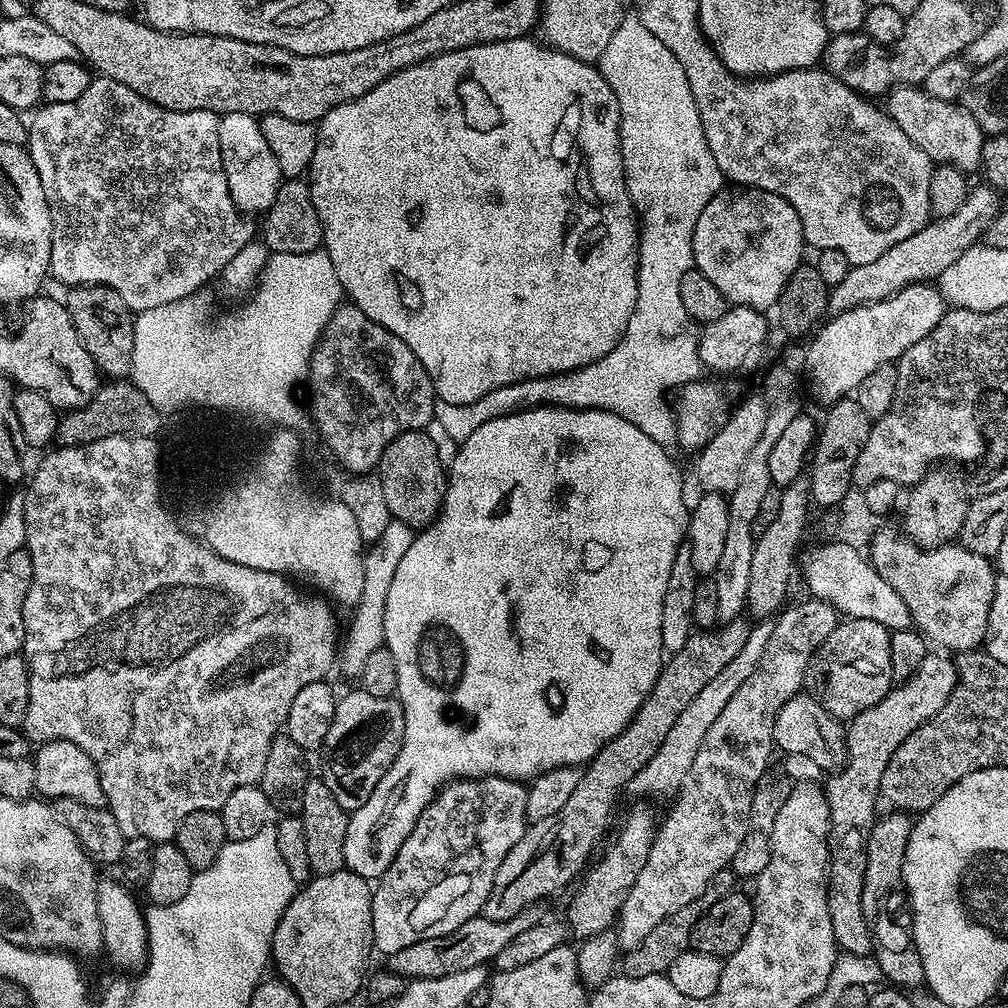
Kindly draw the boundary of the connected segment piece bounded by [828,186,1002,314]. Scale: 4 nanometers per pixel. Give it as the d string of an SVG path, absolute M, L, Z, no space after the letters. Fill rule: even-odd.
M991 186L983 187L973 187L966 202L962 202L962 206L958 206L954 214L933 219L922 230L906 238L906 242L890 246L890 250L886 250L886 254L881 254L879 258L874 258L874 262L851 265L846 278L830 288L828 312L839 314L863 304L890 298L911 284L939 281L942 270L947 270L951 264L958 262L958 258L962 258L962 254L966 254L966 250L981 243L986 226L990 226L990 222L994 222L994 218L1000 213L1001 193Z

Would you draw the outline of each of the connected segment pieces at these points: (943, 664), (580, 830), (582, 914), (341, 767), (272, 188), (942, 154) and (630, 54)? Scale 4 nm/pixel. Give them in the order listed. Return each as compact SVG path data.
M940 650L925 651L918 670L914 670L912 677L897 683L888 689L886 695L874 706L862 710L844 728L844 763L839 769L831 773L826 783L824 793L829 806L830 826L828 827L828 909L830 910L830 926L834 926L836 947L841 953L850 956L867 956L873 951L874 936L866 922L866 914L862 914L862 886L866 878L866 850L868 836L872 826L878 819L878 801L880 798L880 783L882 774L886 774L888 759L918 730L931 716L938 714L942 706L950 698L957 682L956 662L951 655Z
M737 618L715 630L693 631L692 636L686 638L686 646L663 661L651 692L634 714L632 722L622 730L622 734L606 742L593 760L583 765L578 786L574 786L574 794L570 794L562 810L532 824L510 854L502 858L498 874L494 874L494 886L484 903L482 914L486 918L514 918L514 914L537 905L538 900L562 891L572 879L575 881L585 871L620 795L625 795L628 783L658 752L658 746L662 746L678 714L690 706L690 698L695 698L706 687L706 682L711 682L738 655L738 650L742 650L751 629L752 624L747 619Z
M636 802L632 813L621 822L612 845L604 852L604 857L600 861L597 859L579 881L580 889L573 896L568 916L566 915L568 931L573 937L587 938L609 931L615 925L622 910L622 902L626 902L626 894L630 894L630 886L634 886L642 866L646 866L650 846L656 837L658 820L657 817L652 817L652 808L648 804L651 803Z
M359 690L341 695L336 702L334 722L326 730L326 738L319 749L319 779L326 782L330 794L351 813L358 806L366 806L366 798L374 794L374 786L382 782L382 774L390 770L394 758L402 750L404 741L404 711L396 698L374 698Z
M245 112L223 113L218 126L218 146L222 150L222 166L236 207L245 214L267 212L278 194L282 177L278 158L274 158L274 150L270 150L260 129L260 120Z
M900 84L887 93L888 108L886 115L898 122L902 134L914 142L932 159L933 165L949 164L965 174L972 174L980 168L980 155L985 142L984 131L978 126L974 114L964 109L963 103L930 98L923 87Z
M625 18L614 30L614 38L610 38L610 46L598 61L600 72L606 78L610 90L614 90L614 98L618 98L620 111L620 153L624 167L624 181L636 208L638 227L640 229L640 263L636 266L638 278L638 302L634 302L634 314L630 314L630 326L622 334L618 346L610 350L598 362L573 372L563 372L542 378L526 378L522 382L514 382L510 386L498 386L498 390L490 390L490 394L482 394L474 402L465 404L437 403L434 419L457 442L463 442L494 418L509 416L515 412L525 412L527 408L593 408L606 410L610 414L618 414L618 418L626 418L654 438L654 442L665 446L677 443L678 429L673 405L664 397L664 392L679 389L692 380L702 376L700 363L700 332L695 320L686 314L682 306L682 298L678 295L678 282L682 282L682 274L686 274L694 266L692 243L694 242L694 226L698 226L698 214L706 210L706 206L725 187L726 181L722 170L718 170L718 162L714 162L714 154L710 154L710 146L706 142L706 134L702 130L702 122L698 118L698 106L694 106L694 94L690 94L690 82L686 82L682 66L650 30L638 18Z

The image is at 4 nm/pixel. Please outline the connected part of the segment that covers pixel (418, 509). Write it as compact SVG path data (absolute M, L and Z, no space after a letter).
M424 430L419 432L404 432L382 454L378 465L378 477L382 486L382 494L386 506L389 508L391 519L406 523L413 530L423 530L440 515L440 505L444 502L446 487L446 468Z

